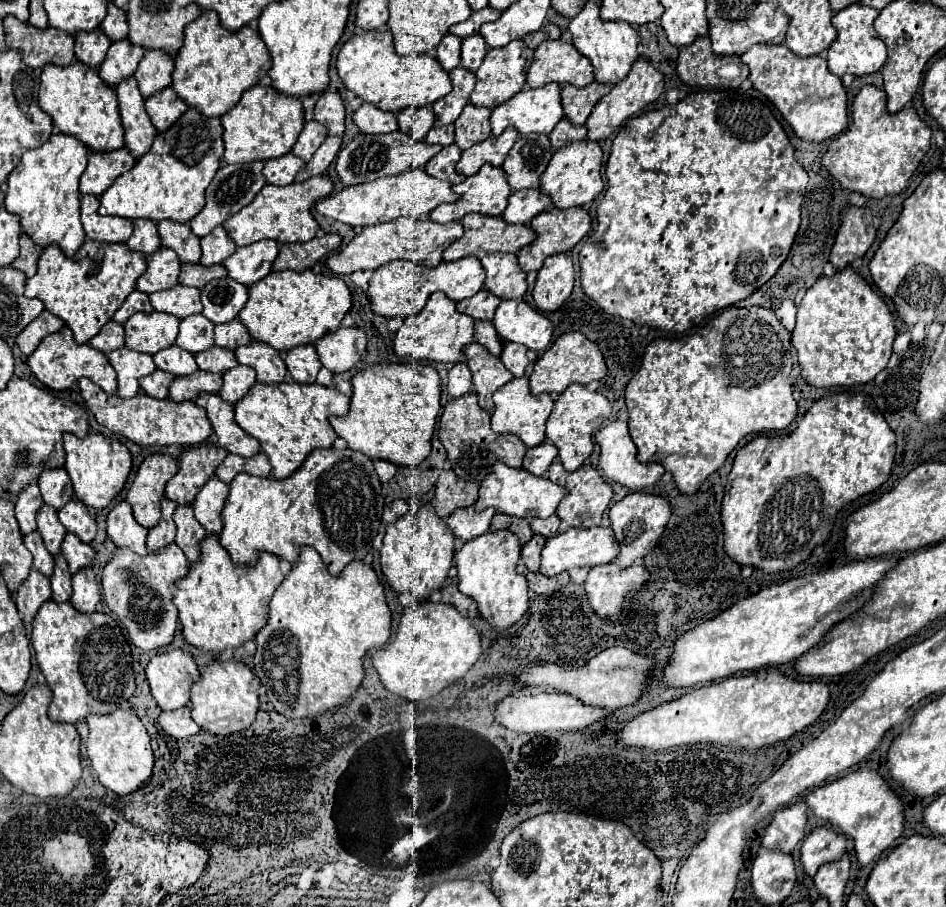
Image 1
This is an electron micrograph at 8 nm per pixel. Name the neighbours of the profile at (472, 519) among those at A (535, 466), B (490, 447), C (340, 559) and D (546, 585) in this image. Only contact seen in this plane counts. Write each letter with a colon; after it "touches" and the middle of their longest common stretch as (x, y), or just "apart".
A: apart
B: apart
C: apart
D: apart

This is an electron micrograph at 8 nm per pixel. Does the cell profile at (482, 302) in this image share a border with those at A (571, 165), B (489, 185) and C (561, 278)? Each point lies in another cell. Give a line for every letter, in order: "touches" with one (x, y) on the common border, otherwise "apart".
A: apart
B: apart
C: apart

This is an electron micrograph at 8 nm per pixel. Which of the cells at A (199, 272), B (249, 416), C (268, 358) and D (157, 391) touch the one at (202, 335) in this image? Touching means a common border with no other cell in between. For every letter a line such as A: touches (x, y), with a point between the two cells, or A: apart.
A: apart
B: apart
C: apart
D: apart

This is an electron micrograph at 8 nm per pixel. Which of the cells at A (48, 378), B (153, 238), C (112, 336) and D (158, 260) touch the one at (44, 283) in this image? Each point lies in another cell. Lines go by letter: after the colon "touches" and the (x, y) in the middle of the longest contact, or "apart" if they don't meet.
A: touches (73, 337)
B: touches (135, 250)
C: touches (98, 330)
D: touches (143, 273)

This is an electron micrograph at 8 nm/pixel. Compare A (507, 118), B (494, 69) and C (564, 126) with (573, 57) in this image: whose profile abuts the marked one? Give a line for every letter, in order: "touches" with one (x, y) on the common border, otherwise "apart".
A: touches (544, 84)
B: touches (528, 67)
C: apart

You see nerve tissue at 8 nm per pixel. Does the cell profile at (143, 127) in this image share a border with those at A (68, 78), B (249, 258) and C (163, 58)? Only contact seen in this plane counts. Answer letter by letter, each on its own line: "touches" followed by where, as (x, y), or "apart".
A: touches (120, 115)
B: apart
C: touches (138, 87)

